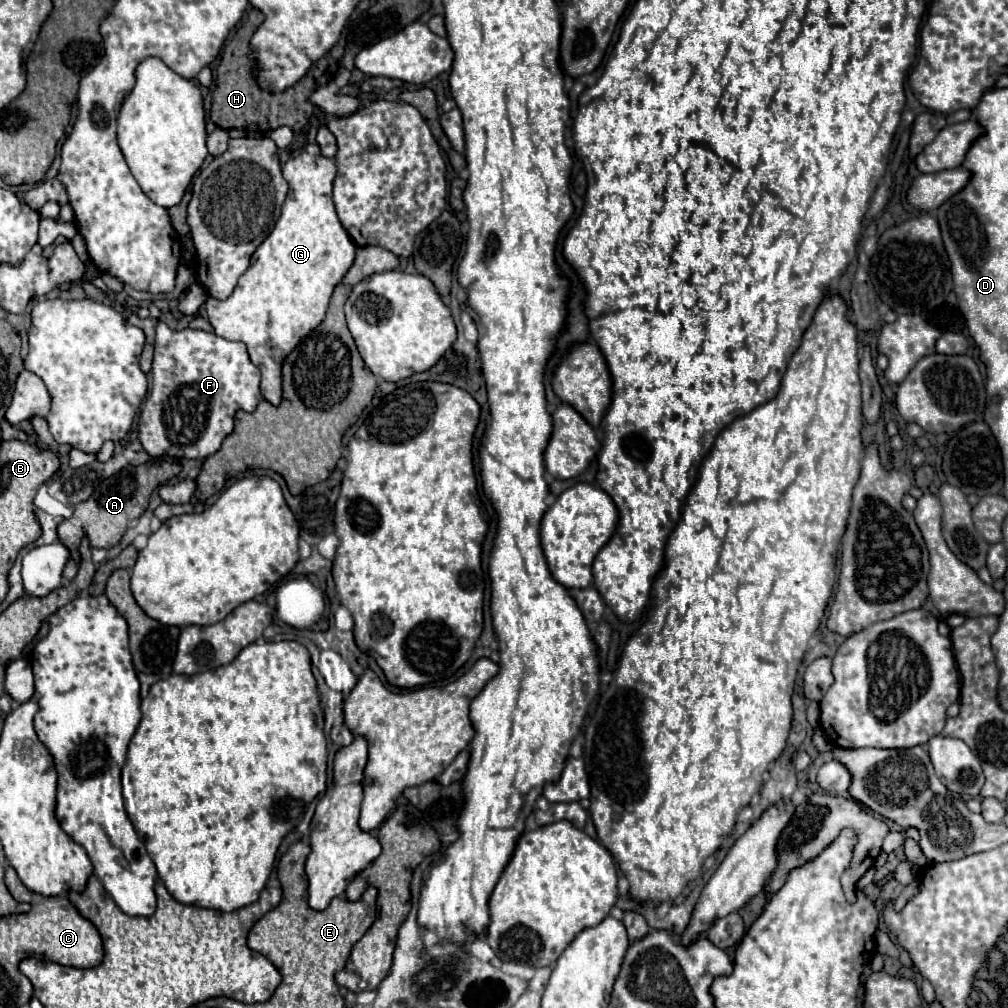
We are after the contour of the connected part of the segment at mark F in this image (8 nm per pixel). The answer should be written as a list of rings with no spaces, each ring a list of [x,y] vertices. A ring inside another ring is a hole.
[[[157,320],[157,338],[155,338],[155,358],[153,358],[153,382],[151,392],[141,406],[139,416],[139,440],[143,450],[153,460],[185,460],[185,458],[207,458],[215,454],[225,436],[233,432],[233,416],[237,410],[253,412],[263,400],[259,390],[259,370],[251,364],[245,344],[231,342],[217,334],[203,330],[171,330],[165,322]]]

